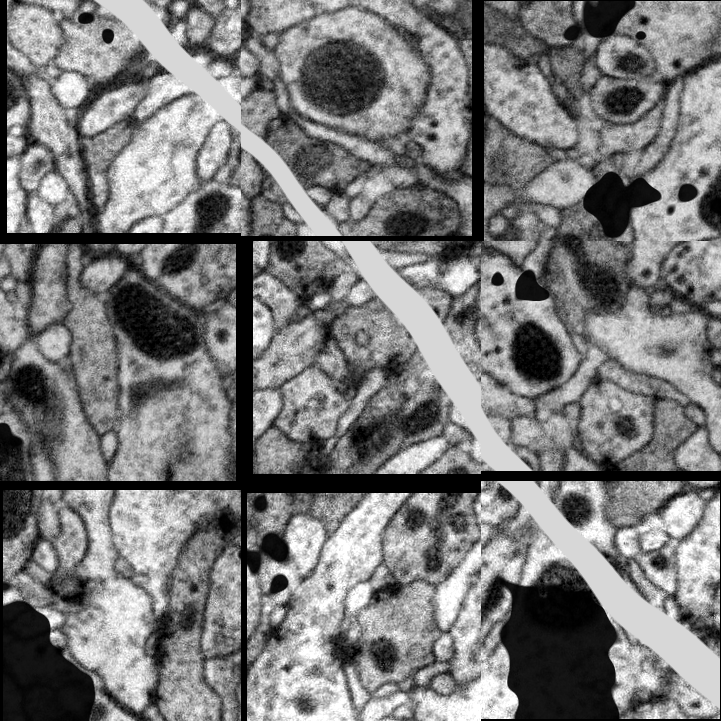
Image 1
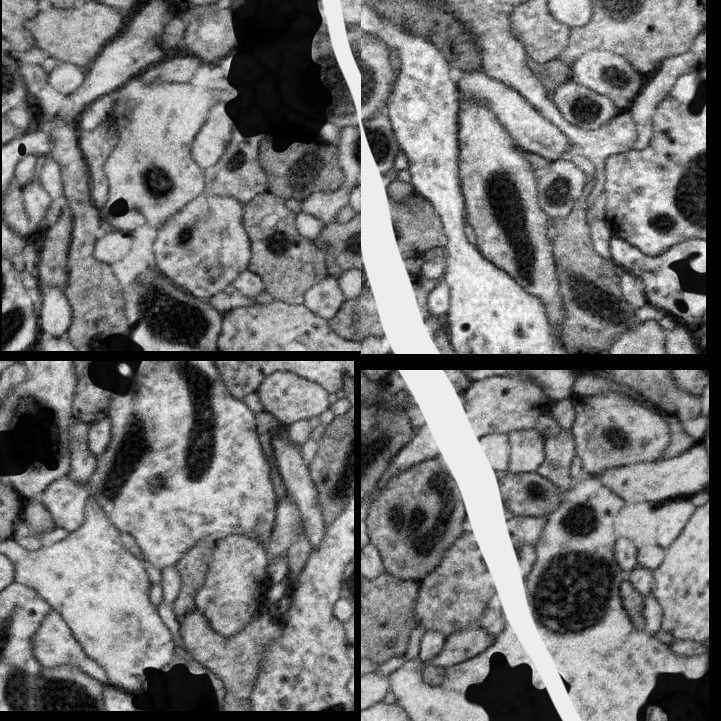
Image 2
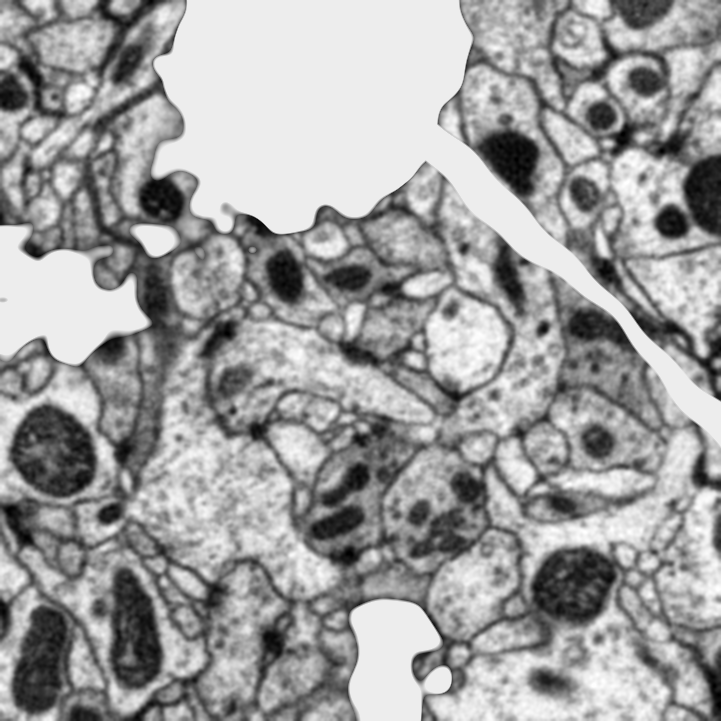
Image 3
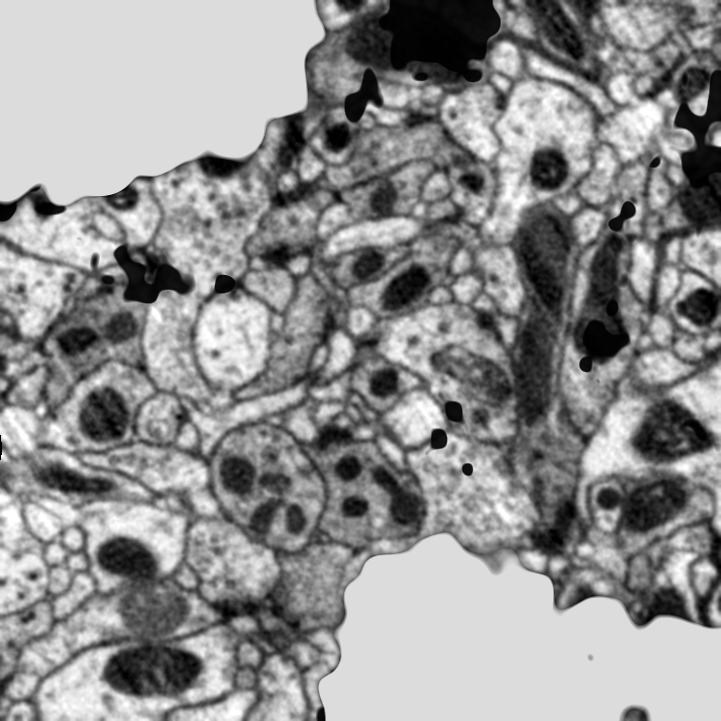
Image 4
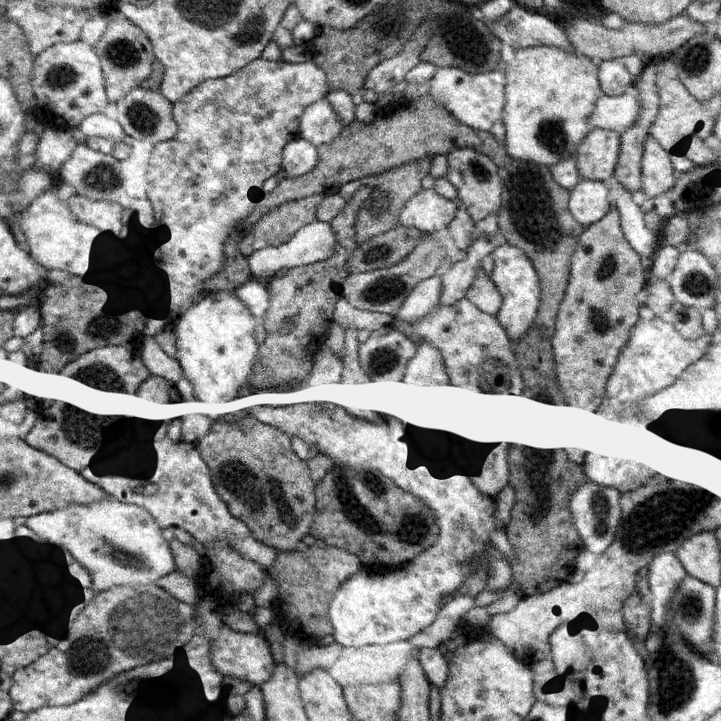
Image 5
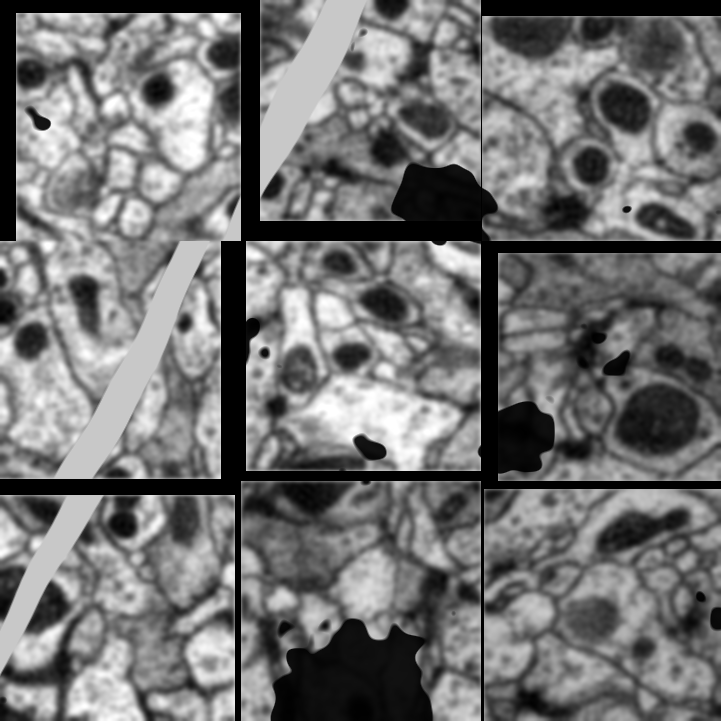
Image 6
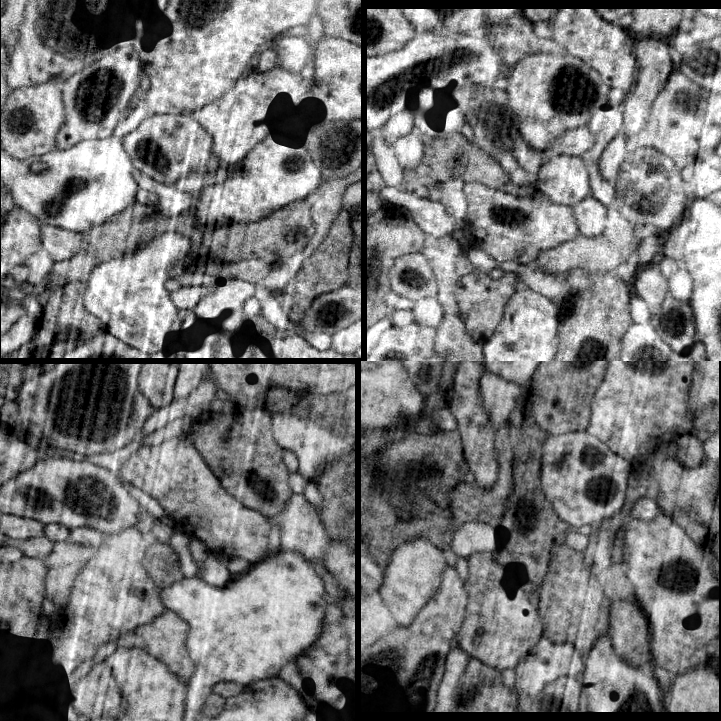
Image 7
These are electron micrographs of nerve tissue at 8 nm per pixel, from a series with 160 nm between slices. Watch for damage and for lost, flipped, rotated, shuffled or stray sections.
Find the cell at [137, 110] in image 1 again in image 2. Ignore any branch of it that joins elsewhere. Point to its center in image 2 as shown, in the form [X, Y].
[180, 69]

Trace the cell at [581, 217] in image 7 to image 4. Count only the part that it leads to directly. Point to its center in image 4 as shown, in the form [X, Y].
[585, 225]

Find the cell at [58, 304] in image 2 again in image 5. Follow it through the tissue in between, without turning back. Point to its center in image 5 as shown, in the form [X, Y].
[642, 241]

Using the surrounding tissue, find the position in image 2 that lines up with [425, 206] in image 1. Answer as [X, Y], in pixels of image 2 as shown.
[422, 210]

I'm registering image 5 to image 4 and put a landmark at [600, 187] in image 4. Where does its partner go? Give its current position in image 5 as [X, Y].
[602, 172]

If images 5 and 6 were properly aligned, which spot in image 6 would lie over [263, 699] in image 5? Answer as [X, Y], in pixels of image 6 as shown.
[464, 686]

